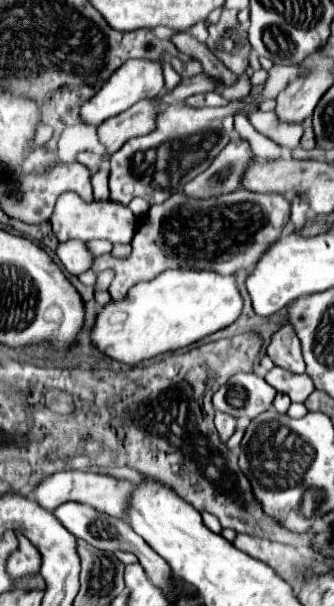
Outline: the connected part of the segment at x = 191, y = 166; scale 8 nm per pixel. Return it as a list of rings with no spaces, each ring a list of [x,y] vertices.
[[[273,65],[267,71],[267,79],[263,83],[263,91],[259,95],[253,95],[249,101],[229,101],[223,107],[205,107],[205,109],[193,109],[185,105],[169,105],[157,121],[157,129],[143,137],[129,139],[117,153],[111,155],[111,199],[117,203],[129,203],[135,197],[143,197],[149,205],[163,203],[169,195],[179,193],[185,183],[195,179],[199,173],[203,173],[211,161],[219,155],[219,151],[225,147],[225,143],[231,141],[233,135],[233,119],[237,113],[249,115],[255,111],[265,99],[275,99],[295,77],[299,77],[303,71],[299,65],[281,67]]]

